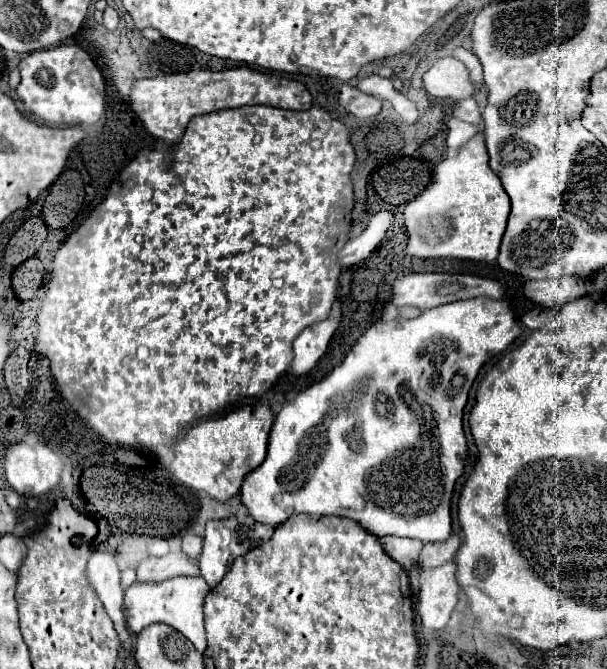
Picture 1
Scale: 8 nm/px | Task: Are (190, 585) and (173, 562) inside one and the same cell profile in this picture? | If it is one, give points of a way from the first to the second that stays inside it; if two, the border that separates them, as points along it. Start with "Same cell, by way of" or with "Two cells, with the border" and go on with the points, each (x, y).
Two cells, with the border (143, 582), (162, 582), (163, 580), (170, 580), (171, 578), (177, 576), (200, 575)

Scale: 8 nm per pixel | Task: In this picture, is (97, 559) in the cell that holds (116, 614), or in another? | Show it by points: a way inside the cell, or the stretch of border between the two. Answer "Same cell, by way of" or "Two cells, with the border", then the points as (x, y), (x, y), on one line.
Same cell, by way of (106, 591)

